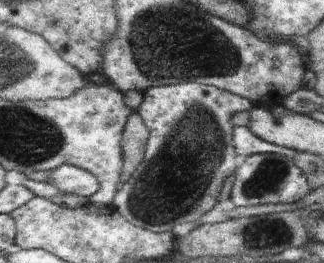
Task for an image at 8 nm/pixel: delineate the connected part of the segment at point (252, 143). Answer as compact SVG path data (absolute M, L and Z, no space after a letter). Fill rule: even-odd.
M234 127L232 143L239 160L254 154L276 154L286 156L286 158L294 158L297 153L293 149L280 147L260 140L256 134L250 132L249 127Z

